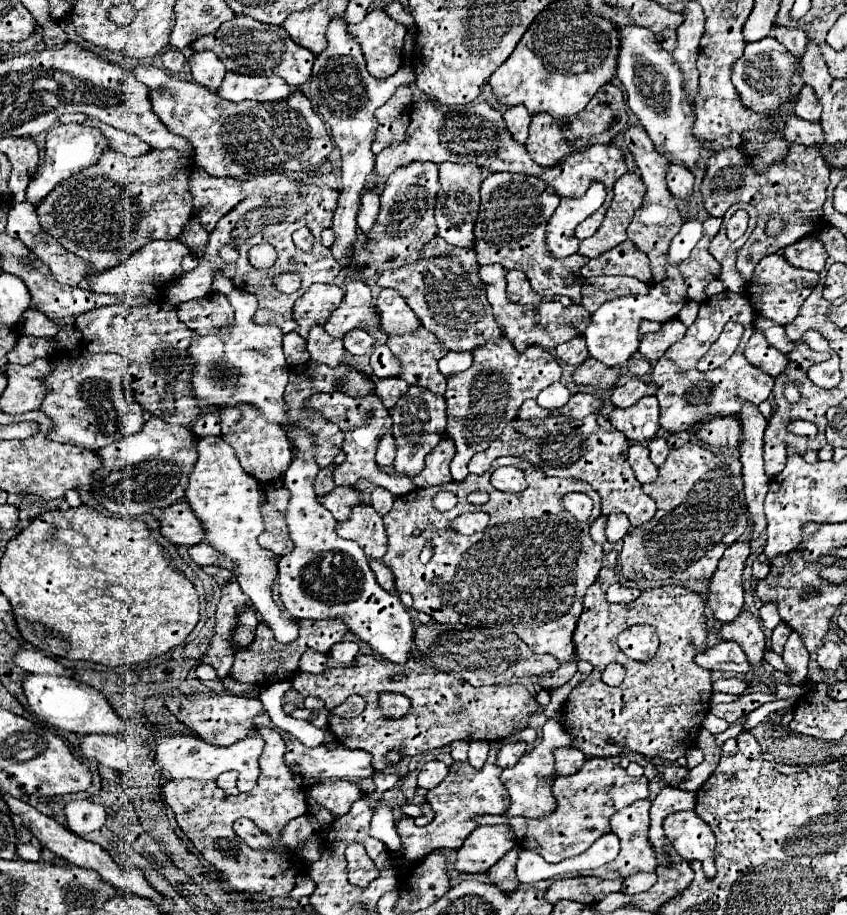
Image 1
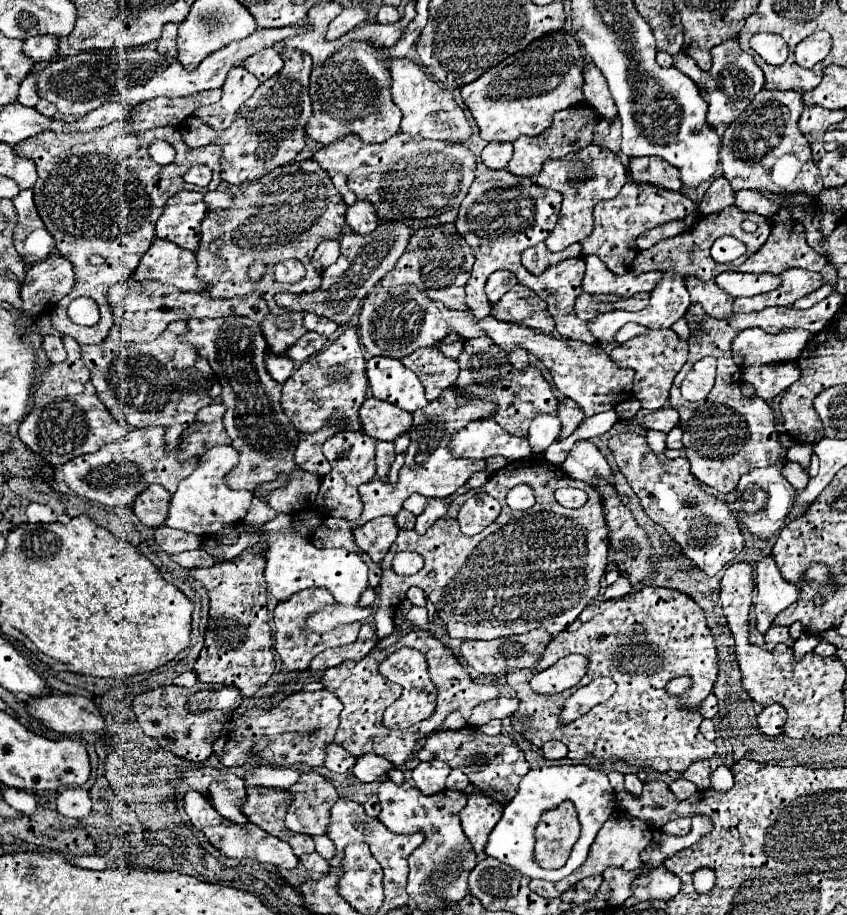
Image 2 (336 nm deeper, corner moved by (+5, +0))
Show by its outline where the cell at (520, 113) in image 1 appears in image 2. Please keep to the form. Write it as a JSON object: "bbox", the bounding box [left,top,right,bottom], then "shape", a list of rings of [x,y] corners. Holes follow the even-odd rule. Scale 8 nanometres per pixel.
{"bbox":[482,142,512,170],"shape":[[[490,142],[486,144],[486,148],[482,150],[482,162],[492,168],[492,170],[498,170],[498,168],[506,168],[510,158],[512,158],[512,144],[508,142]]]}

